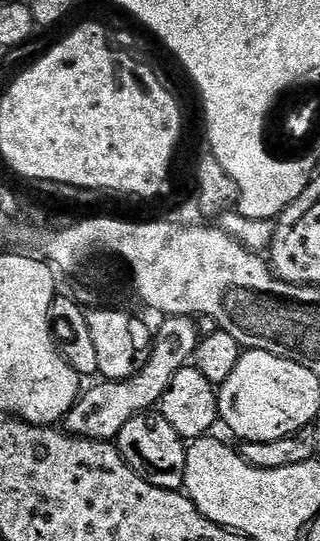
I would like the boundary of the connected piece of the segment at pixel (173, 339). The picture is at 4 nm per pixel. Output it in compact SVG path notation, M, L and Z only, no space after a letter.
M171 316L160 321L161 329L156 329L149 361L130 380L102 379L94 388L86 387L73 404L73 409L65 415L64 431L70 436L85 436L88 440L116 441L118 434L131 422L131 418L156 409L161 396L167 390L171 378L194 359L202 333L197 332L198 321L191 316Z

